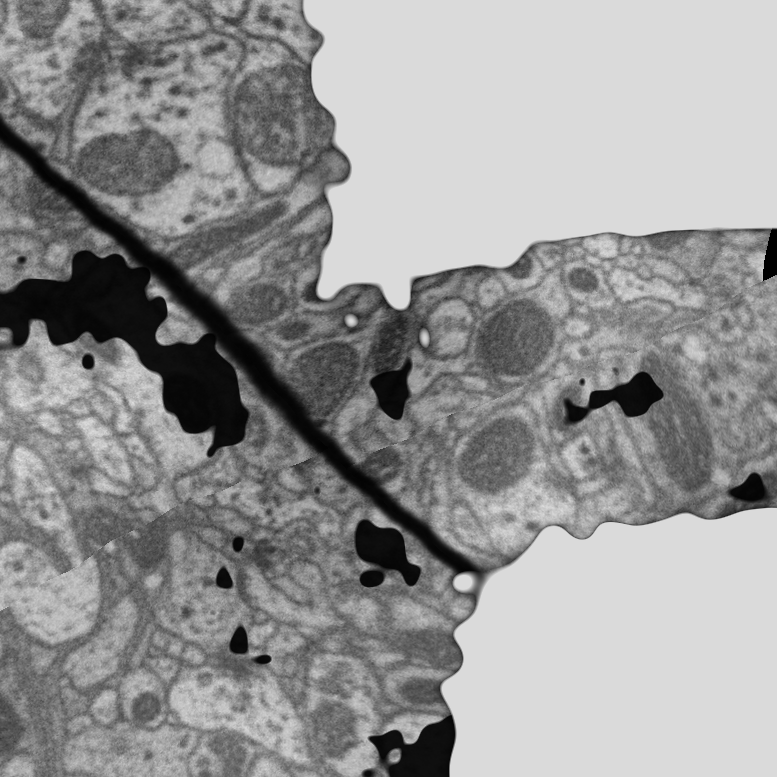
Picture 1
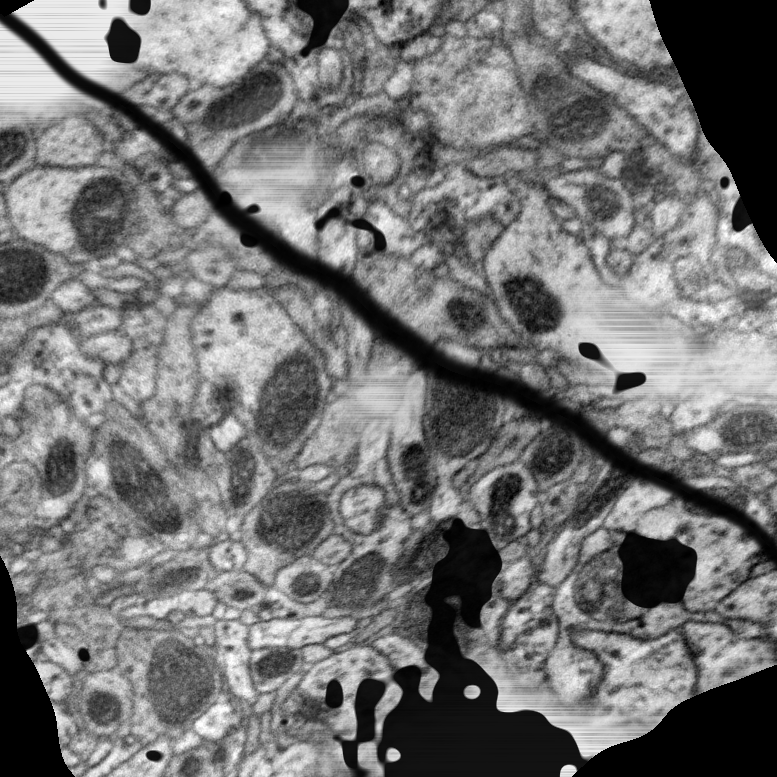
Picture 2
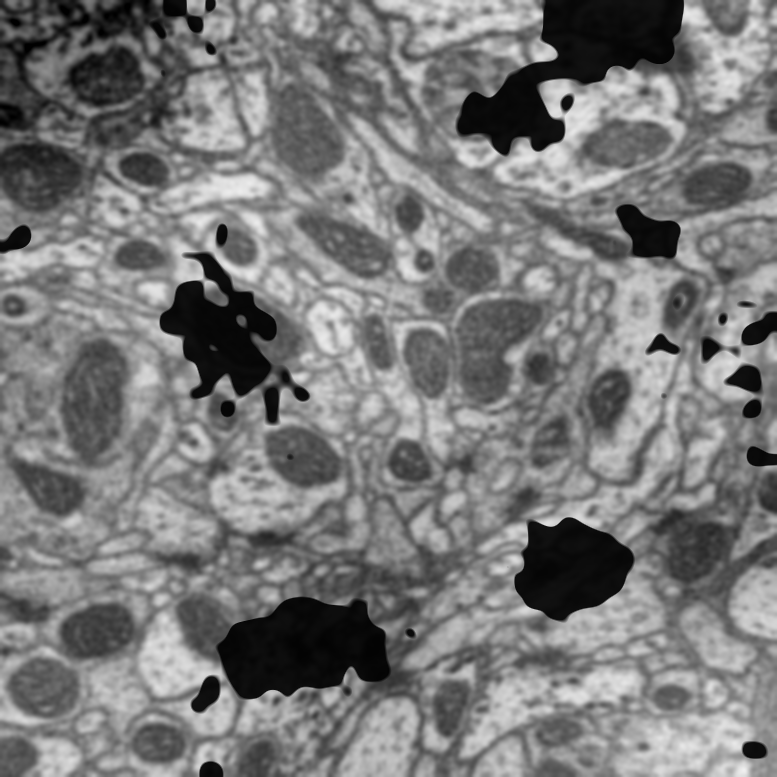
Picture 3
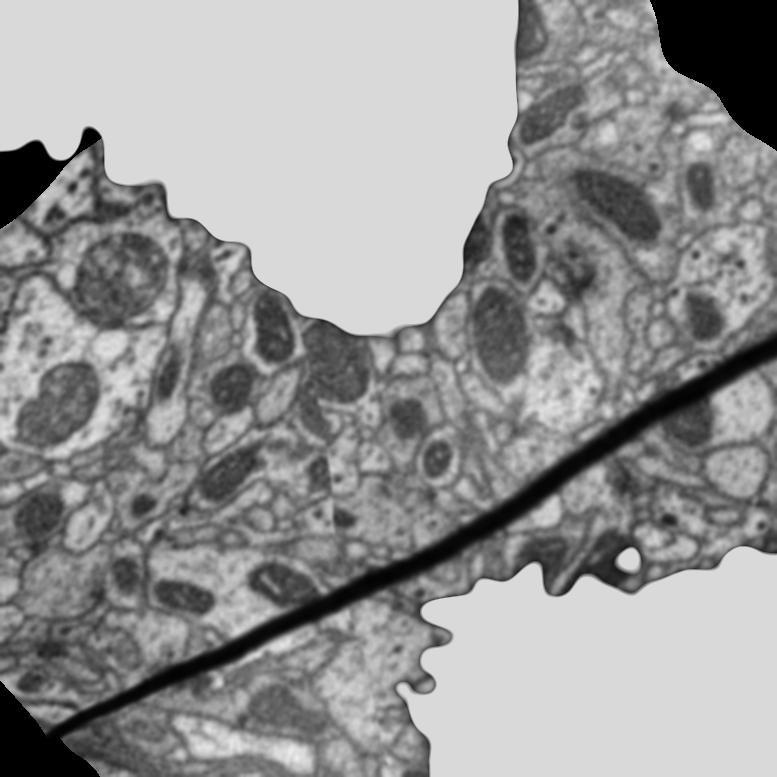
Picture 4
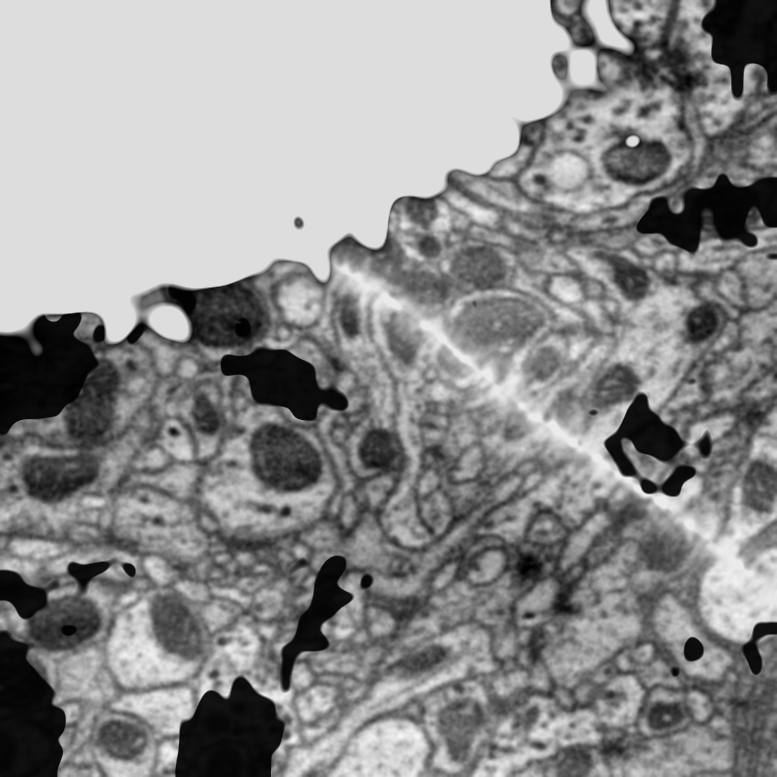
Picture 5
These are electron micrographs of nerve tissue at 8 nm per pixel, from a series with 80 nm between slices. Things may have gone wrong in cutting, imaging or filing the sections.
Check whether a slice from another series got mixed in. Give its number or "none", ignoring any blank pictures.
none

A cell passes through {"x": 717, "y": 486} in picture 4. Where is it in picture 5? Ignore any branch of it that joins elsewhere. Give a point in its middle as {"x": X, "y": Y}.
{"x": 169, "y": 710}

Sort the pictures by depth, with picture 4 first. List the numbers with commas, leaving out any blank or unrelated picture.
4, 2, 1, 3, 5

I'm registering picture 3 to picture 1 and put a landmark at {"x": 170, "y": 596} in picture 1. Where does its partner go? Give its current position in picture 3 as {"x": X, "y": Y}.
{"x": 652, "y": 607}

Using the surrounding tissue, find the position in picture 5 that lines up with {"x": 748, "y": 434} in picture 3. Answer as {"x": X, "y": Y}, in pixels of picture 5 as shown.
{"x": 744, "y": 437}

